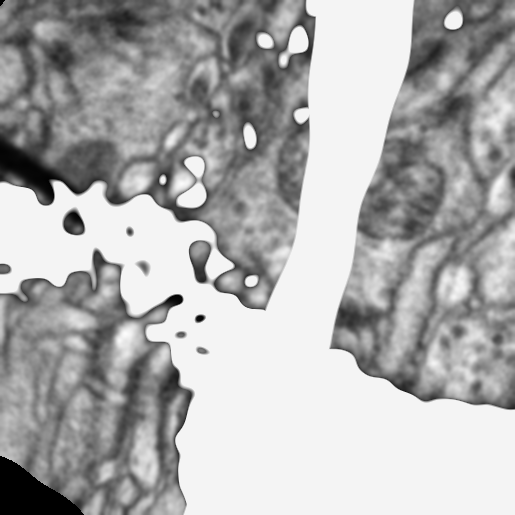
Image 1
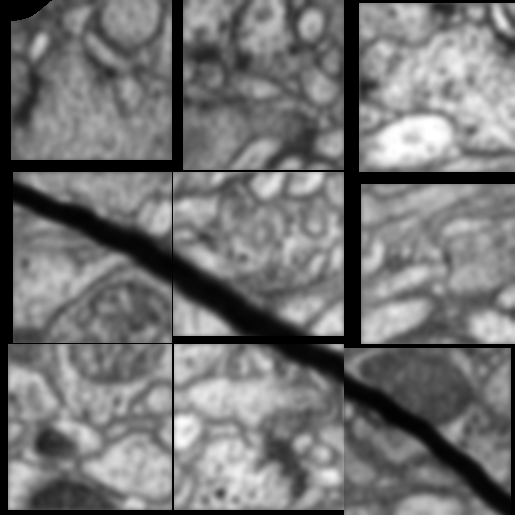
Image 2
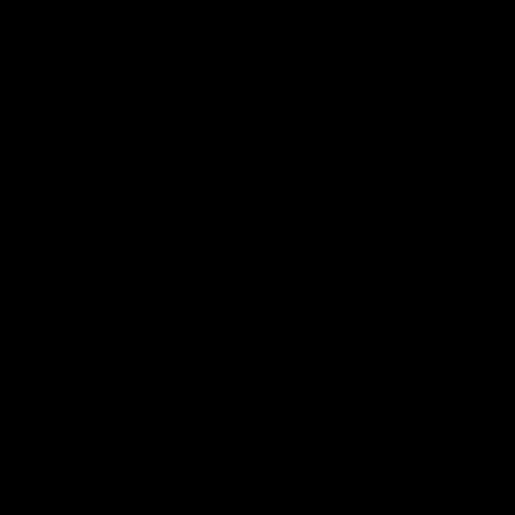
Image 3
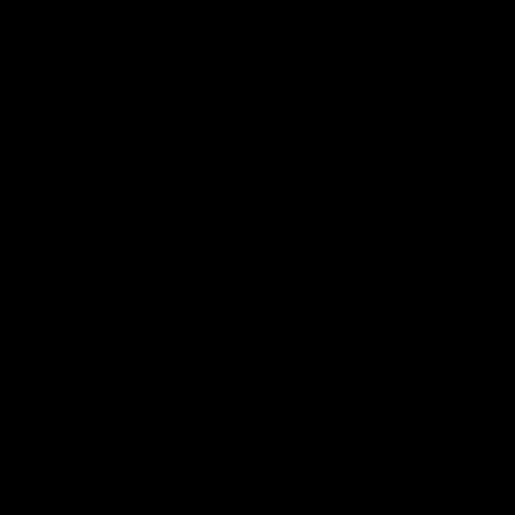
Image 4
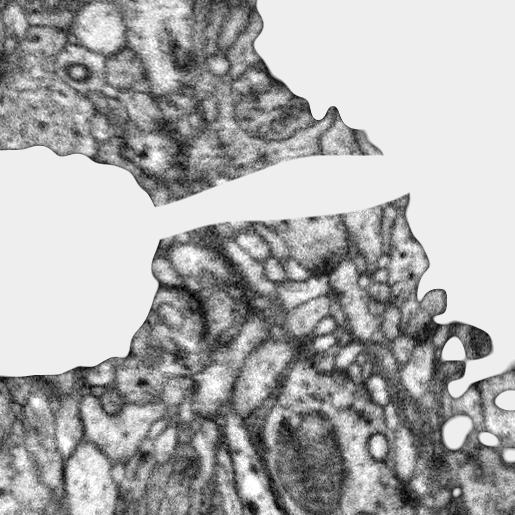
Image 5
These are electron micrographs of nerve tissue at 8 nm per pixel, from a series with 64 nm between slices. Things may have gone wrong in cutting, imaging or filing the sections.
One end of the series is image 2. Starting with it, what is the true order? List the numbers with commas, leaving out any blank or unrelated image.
2, 1, 5

